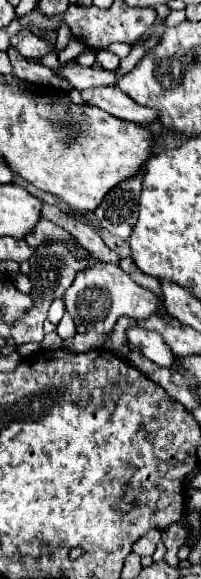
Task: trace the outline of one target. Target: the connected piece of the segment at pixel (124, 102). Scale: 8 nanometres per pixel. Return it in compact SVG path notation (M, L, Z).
M99 86L99 88L83 90L83 100L89 106L97 106L121 120L129 120L135 124L149 124L159 118L159 112L155 108L137 104L117 86Z

